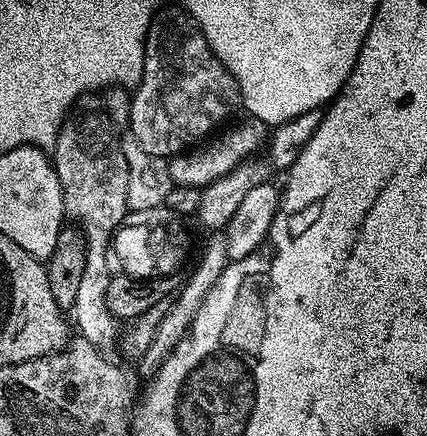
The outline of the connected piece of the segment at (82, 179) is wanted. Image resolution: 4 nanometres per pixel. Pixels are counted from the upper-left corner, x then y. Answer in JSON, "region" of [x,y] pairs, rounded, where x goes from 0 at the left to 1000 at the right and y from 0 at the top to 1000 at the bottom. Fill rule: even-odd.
{"region":[[[255,200],[197,216],[180,227],[173,255],[162,257],[143,282],[129,335],[117,351],[131,399],[145,420],[150,486],[171,509],[183,511],[183,523],[201,548],[201,612],[192,619],[192,649],[183,649],[183,679],[173,683],[164,711],[164,736],[185,771],[199,773],[227,796],[246,796],[269,778],[276,745],[276,729],[258,713],[258,704],[248,704],[248,658],[258,633],[251,617],[251,567],[302,489],[295,466],[295,365],[281,344],[281,319],[300,284],[302,239],[304,213],[290,200]]]}

